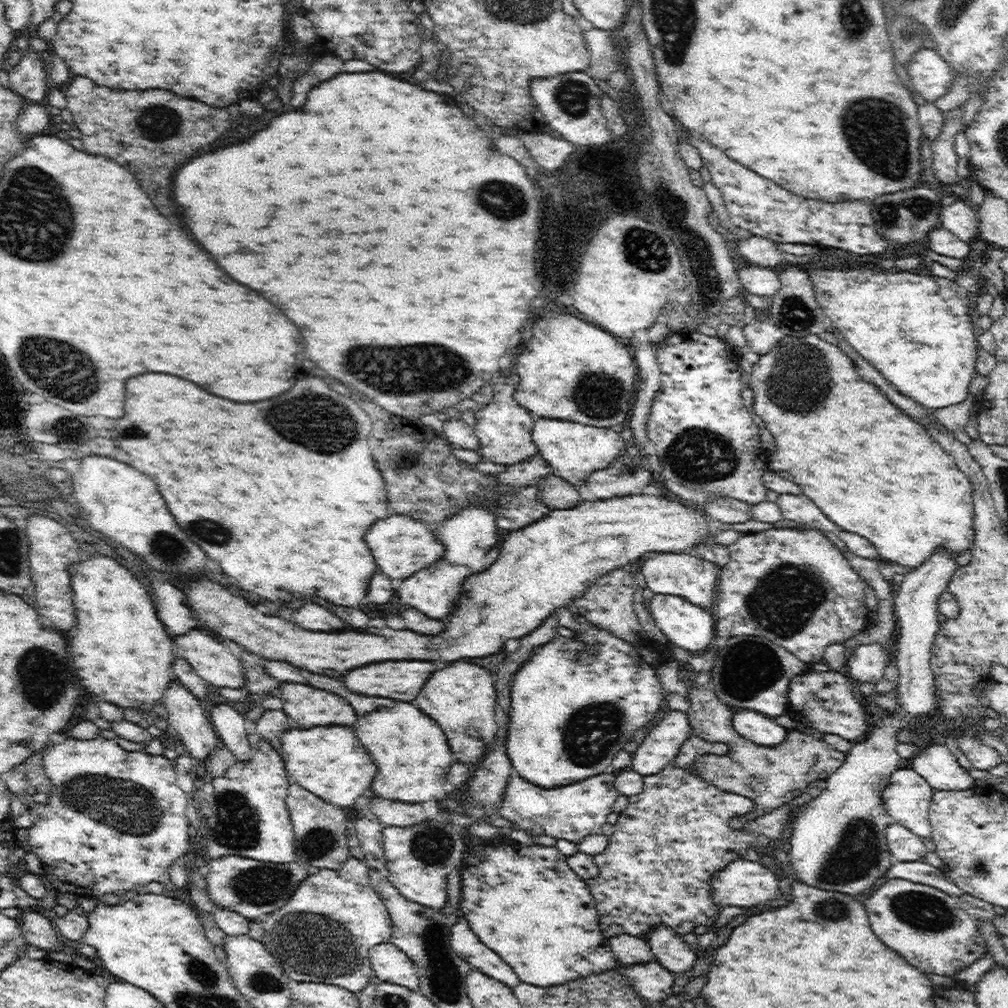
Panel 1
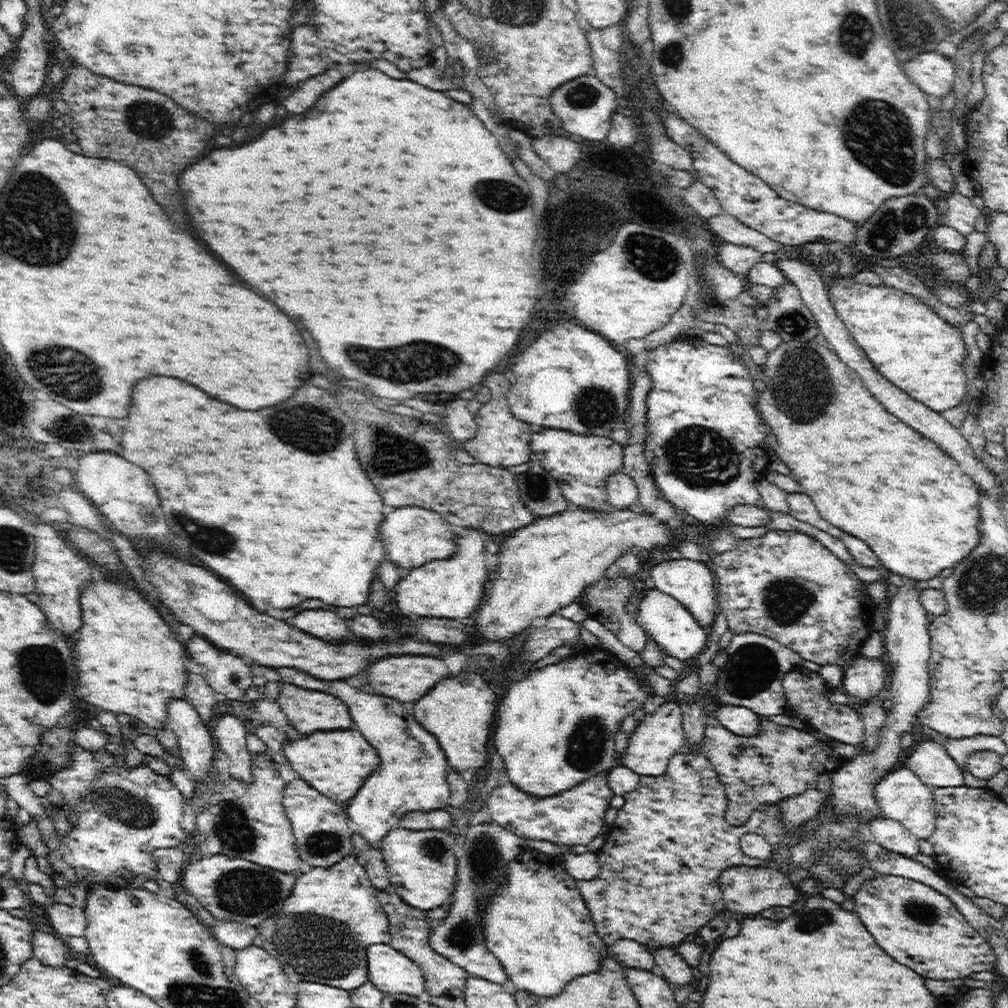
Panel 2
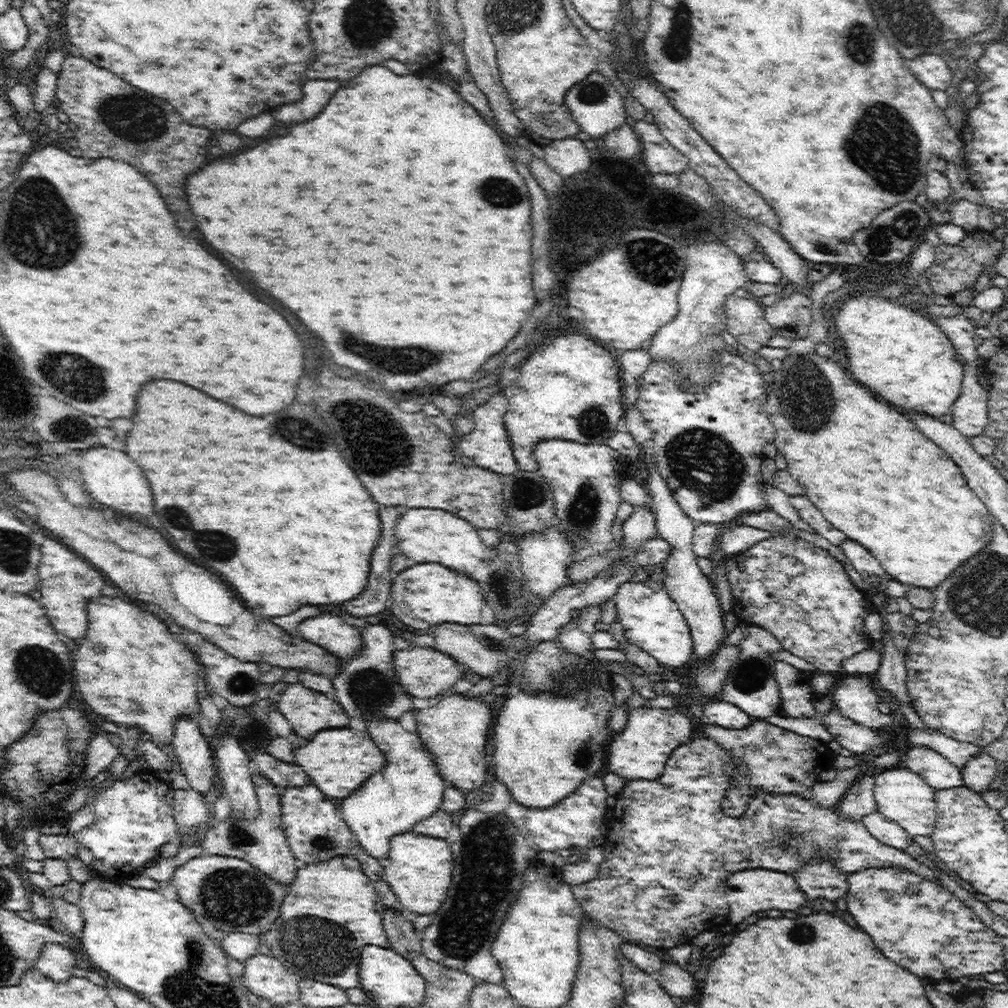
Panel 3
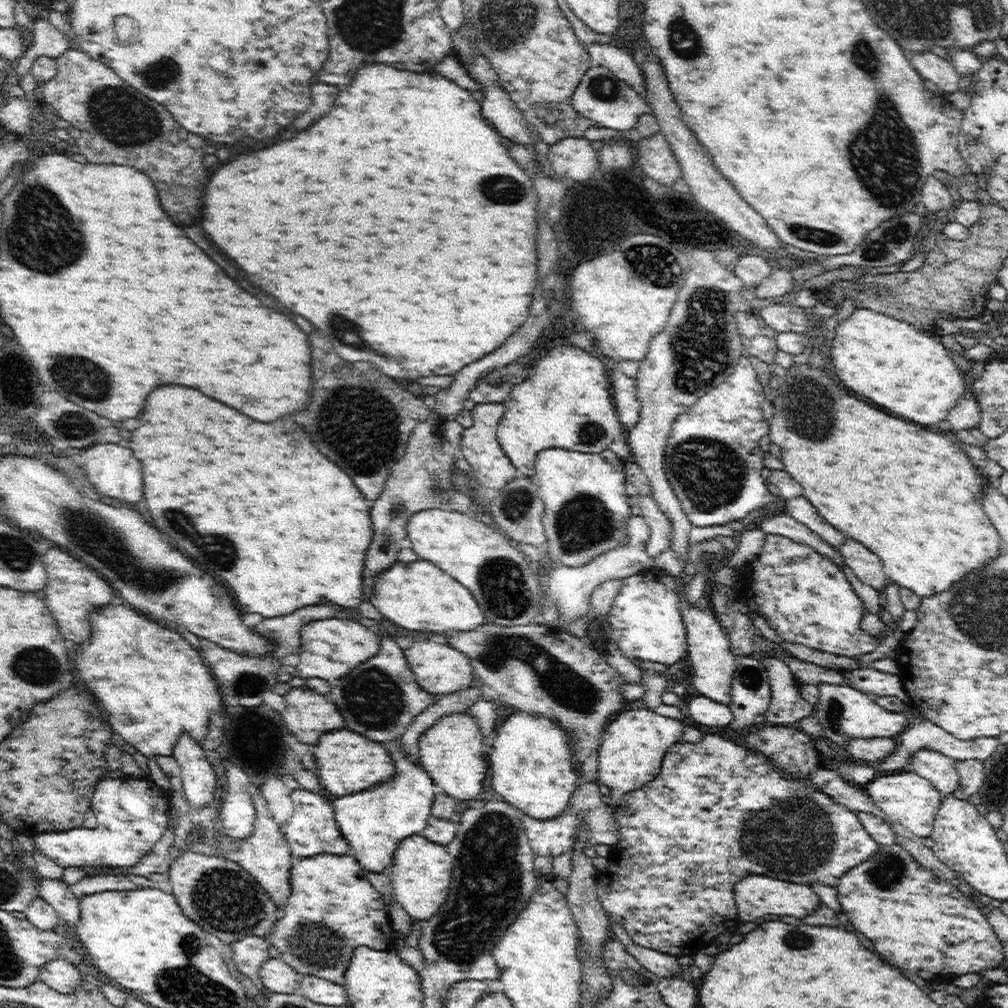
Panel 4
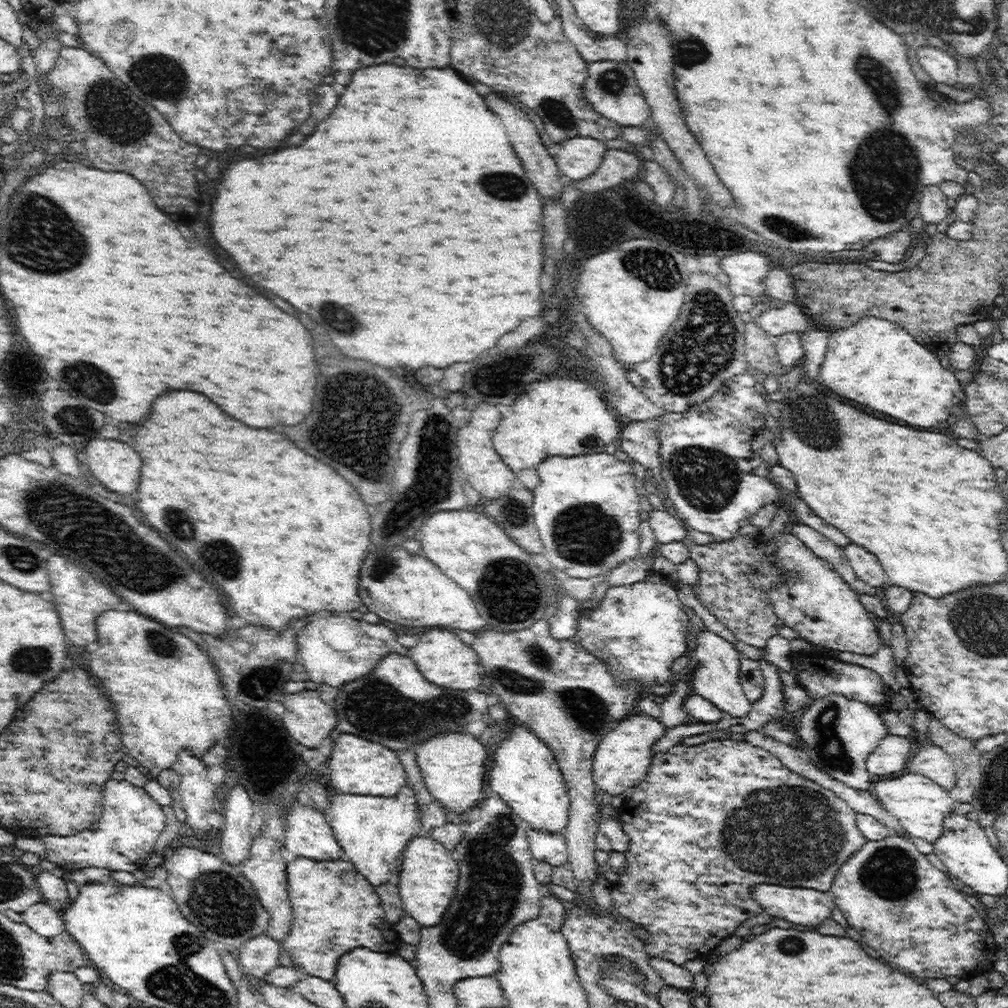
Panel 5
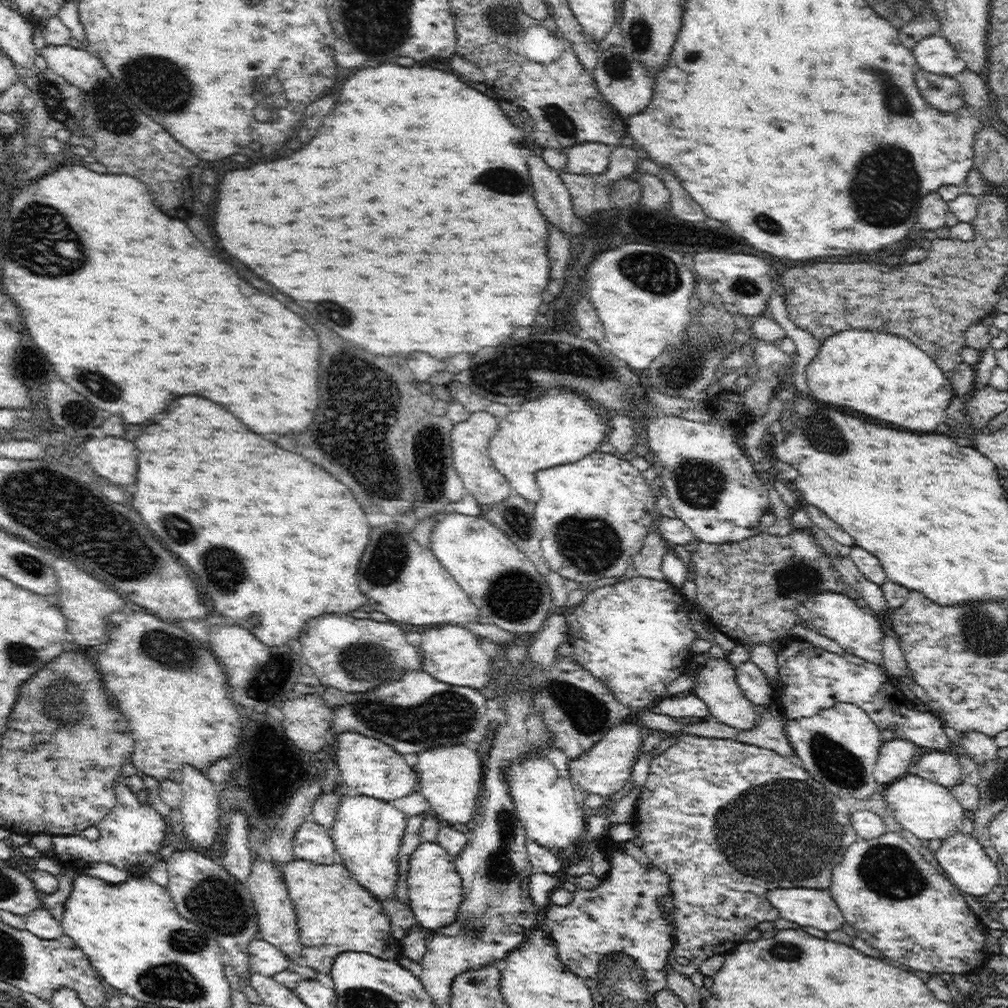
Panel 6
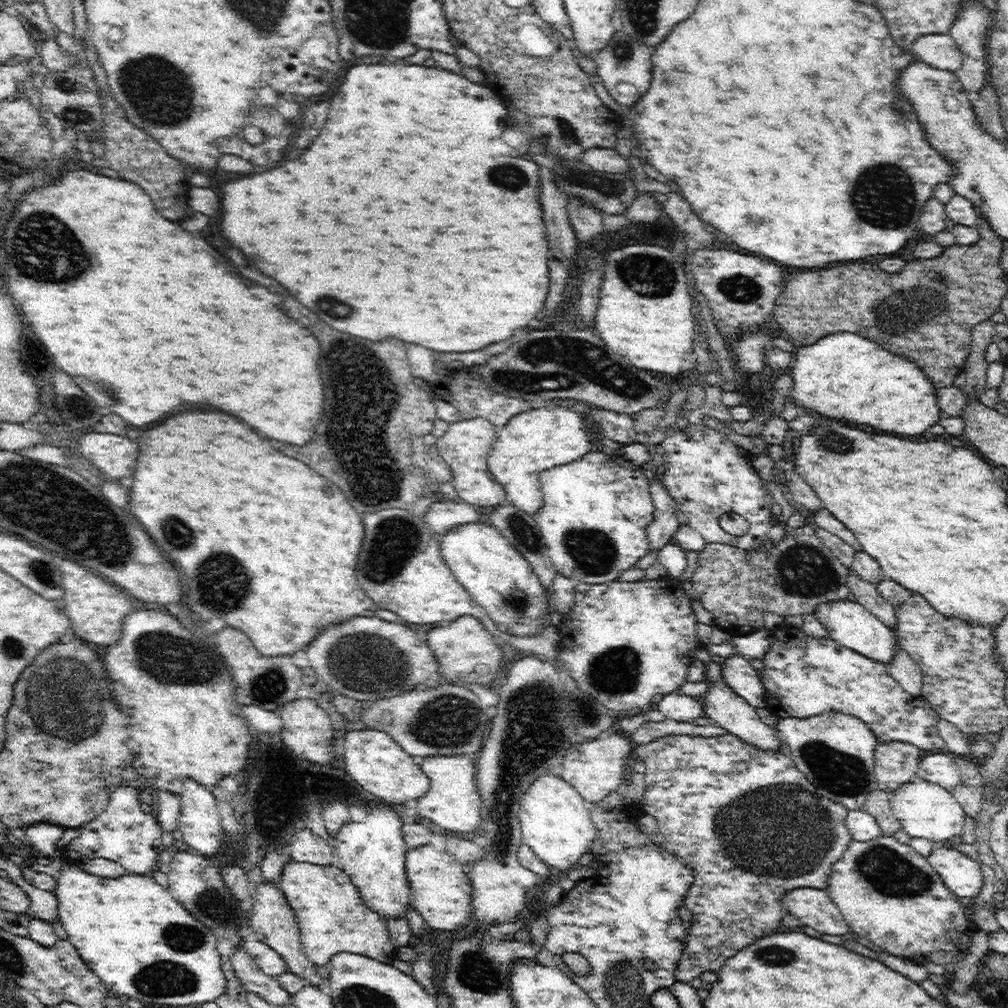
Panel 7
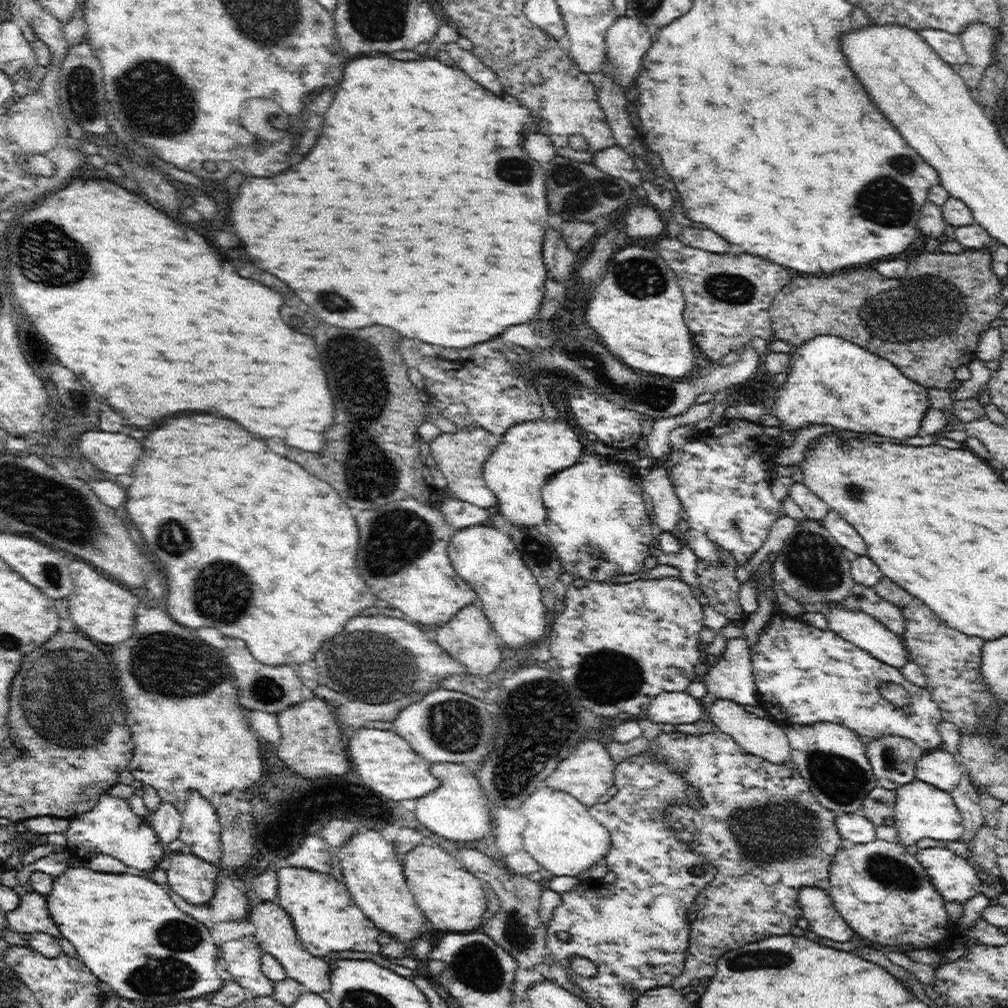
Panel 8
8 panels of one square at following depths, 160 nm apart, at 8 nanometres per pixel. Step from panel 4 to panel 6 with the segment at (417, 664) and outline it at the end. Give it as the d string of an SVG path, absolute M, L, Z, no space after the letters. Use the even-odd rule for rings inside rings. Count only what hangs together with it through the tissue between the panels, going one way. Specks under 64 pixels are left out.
M457 624L432 628L422 634L418 649L421 655L421 669L442 683L480 690L491 681L492 658L482 649L480 637L469 628Z

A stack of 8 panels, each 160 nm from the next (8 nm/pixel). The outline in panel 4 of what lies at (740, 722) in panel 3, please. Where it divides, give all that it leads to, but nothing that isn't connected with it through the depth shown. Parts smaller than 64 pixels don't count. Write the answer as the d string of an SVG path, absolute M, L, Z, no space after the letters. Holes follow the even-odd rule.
M702 694L691 698L688 709L696 724L727 727L732 722L732 711L728 705L716 702Z

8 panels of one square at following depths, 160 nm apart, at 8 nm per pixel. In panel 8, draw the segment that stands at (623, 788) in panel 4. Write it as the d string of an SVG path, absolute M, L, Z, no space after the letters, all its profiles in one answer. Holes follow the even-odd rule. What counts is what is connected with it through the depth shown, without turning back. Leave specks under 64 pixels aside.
M588 740L588 742L581 742L572 750L570 756L562 760L552 774L545 776L542 784L557 791L570 793L576 797L576 800L589 807L603 801L606 798L606 790L615 784L615 765L604 744L596 740Z

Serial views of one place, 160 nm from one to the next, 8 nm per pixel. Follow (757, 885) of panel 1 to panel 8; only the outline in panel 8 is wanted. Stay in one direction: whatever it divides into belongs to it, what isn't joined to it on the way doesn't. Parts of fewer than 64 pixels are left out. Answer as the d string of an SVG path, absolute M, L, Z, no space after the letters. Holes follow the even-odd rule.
M806 886L798 891L798 904L804 918L810 922L818 936L826 936L836 942L846 942L854 936L852 928L842 920L825 889Z

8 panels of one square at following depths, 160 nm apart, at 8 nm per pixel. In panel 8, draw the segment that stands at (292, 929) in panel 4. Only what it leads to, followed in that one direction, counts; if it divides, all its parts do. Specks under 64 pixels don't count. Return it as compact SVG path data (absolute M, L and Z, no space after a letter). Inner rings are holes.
M286 866L277 869L277 898L279 905L288 912L302 946L312 956L328 956L332 952L372 952L380 954L378 934L370 918L352 900L348 888L332 877L308 868Z

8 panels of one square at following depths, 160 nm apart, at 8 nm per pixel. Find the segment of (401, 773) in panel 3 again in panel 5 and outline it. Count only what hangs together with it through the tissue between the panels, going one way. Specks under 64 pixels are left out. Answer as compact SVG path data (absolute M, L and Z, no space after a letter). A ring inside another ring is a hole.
M407 784L394 796L387 797L333 792L328 806L329 822L343 857L352 862L372 886L388 881L398 856L413 839L412 836L422 833L416 794L409 790Z

